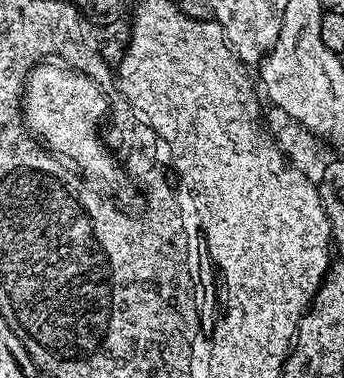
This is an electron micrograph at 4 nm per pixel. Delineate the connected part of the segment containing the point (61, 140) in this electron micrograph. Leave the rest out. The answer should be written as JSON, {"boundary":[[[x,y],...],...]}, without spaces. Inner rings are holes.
{"boundary":[[[43,62],[37,65],[26,80],[26,90],[23,93],[23,119],[27,129],[52,152],[60,155],[67,161],[72,160],[74,165],[85,177],[100,178],[112,182],[122,196],[129,194],[129,179],[125,176],[123,167],[112,158],[99,134],[100,124],[109,113],[109,97],[97,85],[93,77],[85,75],[73,67],[54,64],[58,62]]]}

